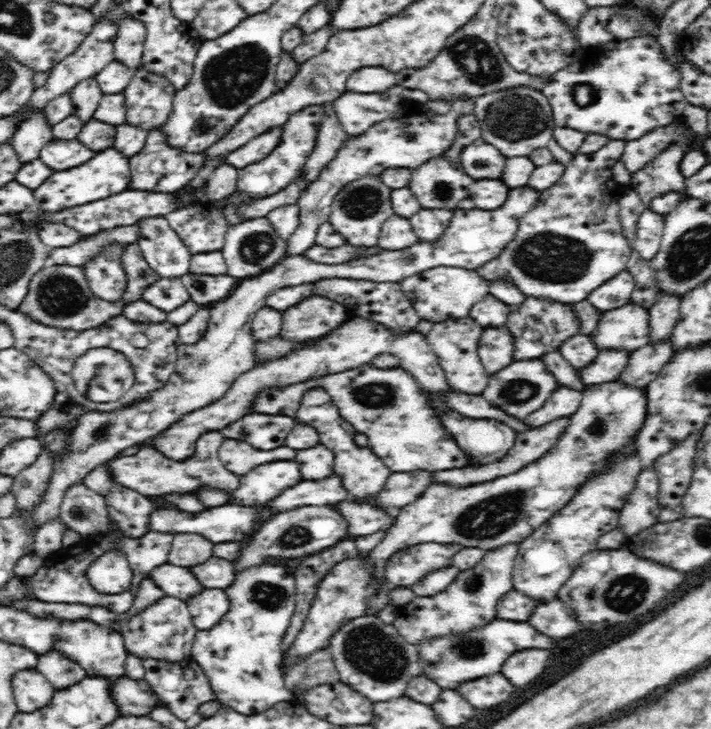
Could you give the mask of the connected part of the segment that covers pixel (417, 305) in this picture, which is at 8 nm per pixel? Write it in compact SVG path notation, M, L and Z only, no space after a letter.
M436 267L402 280L402 290L420 319L433 323L446 321L446 318L469 316L471 308L488 294L488 281L480 278L476 271L458 267Z

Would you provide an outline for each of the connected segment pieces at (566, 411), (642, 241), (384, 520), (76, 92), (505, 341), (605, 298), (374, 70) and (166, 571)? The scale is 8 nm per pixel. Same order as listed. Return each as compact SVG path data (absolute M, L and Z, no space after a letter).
M559 384L548 397L548 402L545 402L542 408L529 414L523 423L530 429L535 429L557 418L569 417L579 409L582 397L583 391Z
M646 208L638 217L636 226L635 251L649 261L660 251L665 227L664 216Z
M340 502L336 510L348 520L348 534L352 536L368 536L376 530L390 528L394 518L388 512L376 510L370 504L356 504L356 502Z
M96 76L82 80L72 88L70 98L75 112L74 116L80 117L82 123L88 122L94 117L94 112L100 105L101 98L104 96Z
M506 326L485 327L478 341L477 353L484 368L493 375L512 363L512 336L508 334Z
M624 270L601 284L587 298L589 304L594 306L597 312L606 313L608 310L614 310L630 303L634 289L633 276Z
M367 66L355 70L346 82L346 90L362 94L372 94L372 92L382 92L388 90L390 86L396 84L396 76L386 69L378 66Z
M162 564L156 570L152 570L150 576L154 584L166 592L166 596L176 596L180 600L186 600L192 594L196 594L196 590L202 590L202 584L194 578L194 574L188 568Z

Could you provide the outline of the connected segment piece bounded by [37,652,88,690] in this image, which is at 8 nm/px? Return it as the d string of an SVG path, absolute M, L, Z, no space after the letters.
M60 652L42 656L40 660L37 660L37 669L56 686L56 690L68 688L68 686L80 682L82 678L88 678L88 674L82 666L64 658Z

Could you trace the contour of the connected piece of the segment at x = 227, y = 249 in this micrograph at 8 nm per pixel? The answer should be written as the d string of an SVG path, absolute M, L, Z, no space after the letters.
M266 216L229 225L224 236L224 247L220 252L227 261L228 275L234 278L248 278L248 276L262 274L262 270L269 270L271 266L281 261L287 252L287 244L286 240L278 236Z

